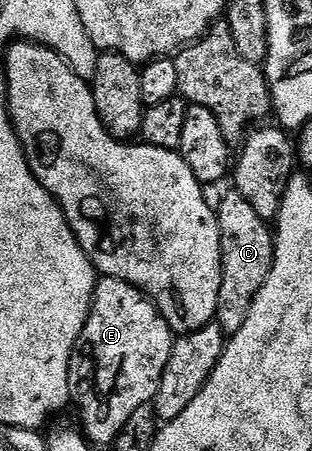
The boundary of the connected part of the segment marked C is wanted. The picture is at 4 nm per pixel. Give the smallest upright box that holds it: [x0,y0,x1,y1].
[216,192,274,336]

